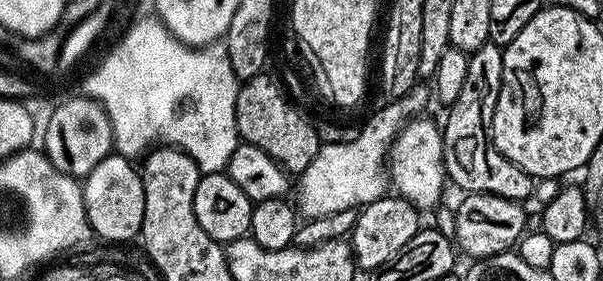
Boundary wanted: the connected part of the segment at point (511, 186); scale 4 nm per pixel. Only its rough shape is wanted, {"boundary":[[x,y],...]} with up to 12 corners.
{"boundary":[[503,50],[469,55],[441,139],[461,192],[524,203],[535,179],[493,143]]}

